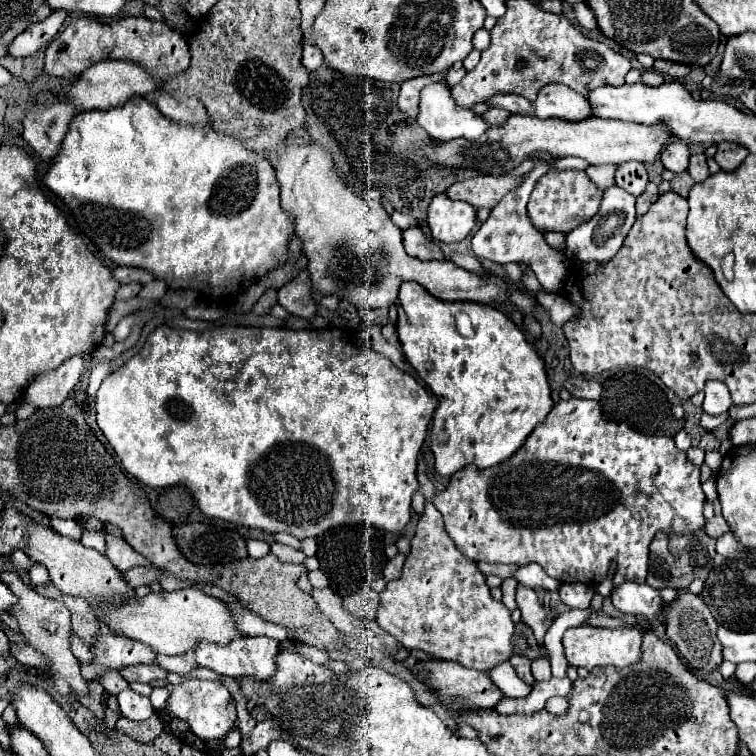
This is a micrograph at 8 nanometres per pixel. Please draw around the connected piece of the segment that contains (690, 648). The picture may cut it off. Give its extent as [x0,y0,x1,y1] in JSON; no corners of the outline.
[667,590,721,672]

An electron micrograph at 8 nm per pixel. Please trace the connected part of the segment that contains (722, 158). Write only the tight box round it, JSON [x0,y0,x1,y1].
[715,142,749,170]

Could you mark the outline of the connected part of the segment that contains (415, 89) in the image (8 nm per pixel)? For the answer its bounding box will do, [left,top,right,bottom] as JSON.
[399,74,443,118]

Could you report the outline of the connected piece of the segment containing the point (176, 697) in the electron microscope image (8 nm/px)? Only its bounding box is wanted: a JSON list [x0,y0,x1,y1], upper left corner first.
[167,678,237,742]

